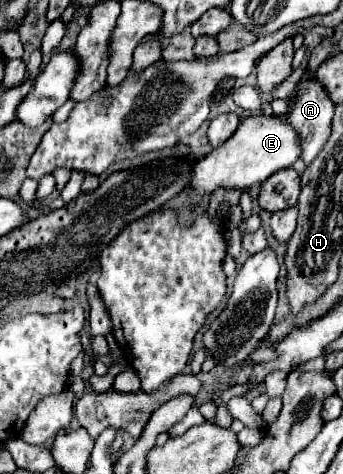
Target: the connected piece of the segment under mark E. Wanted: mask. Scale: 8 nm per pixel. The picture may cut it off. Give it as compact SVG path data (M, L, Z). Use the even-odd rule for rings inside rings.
M248 116L240 122L236 134L222 146L210 150L196 166L194 180L190 186L196 190L194 204L200 202L204 194L212 194L216 188L248 188L254 184L262 184L268 176L282 168L294 166L296 160L302 158L302 144L298 140L298 132L286 120L286 116Z

